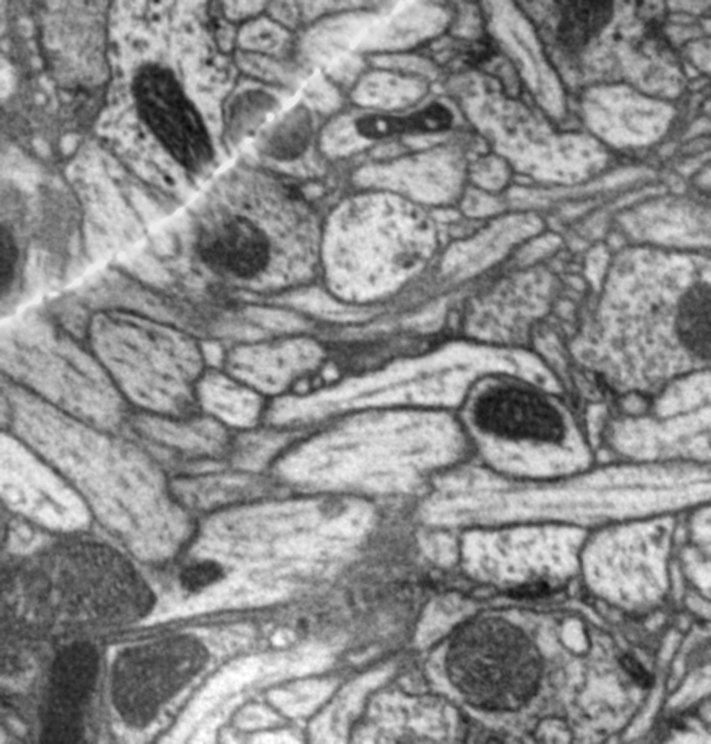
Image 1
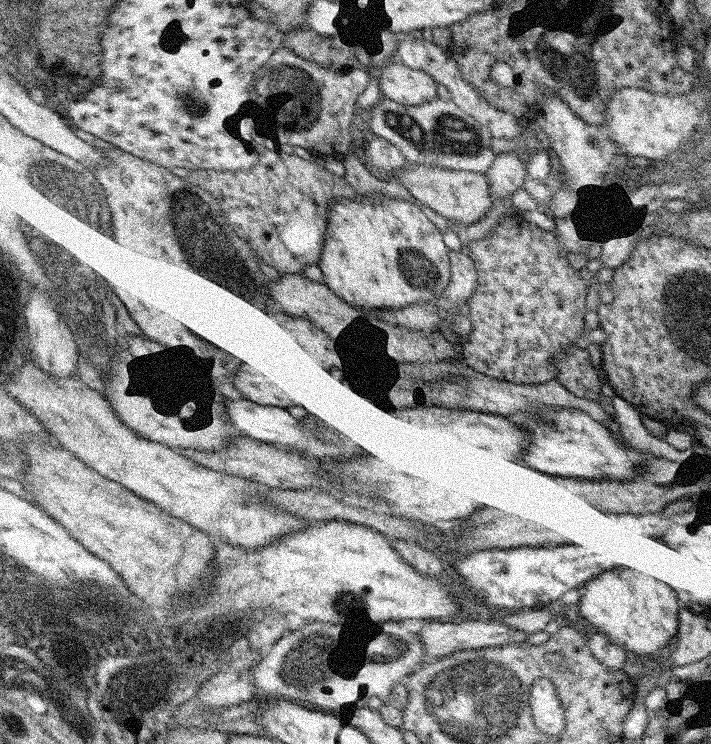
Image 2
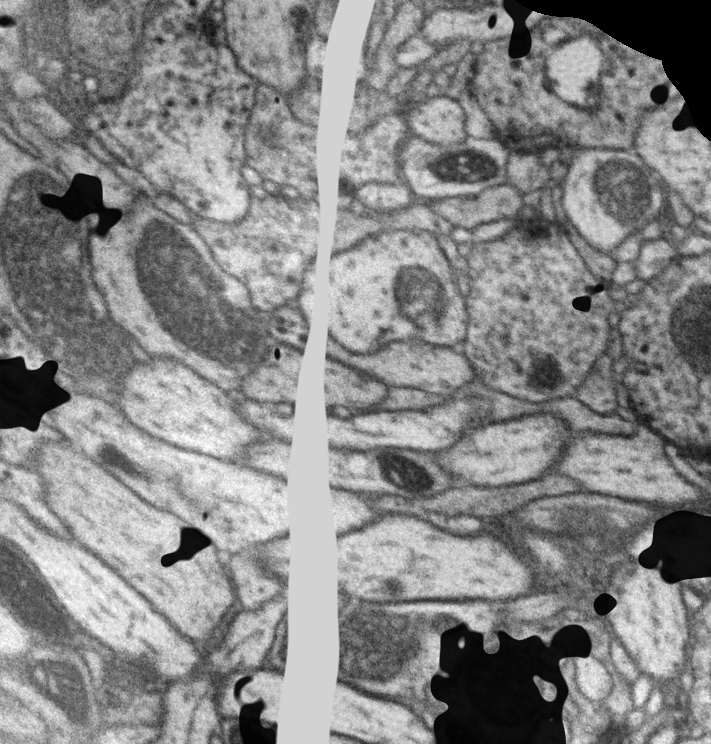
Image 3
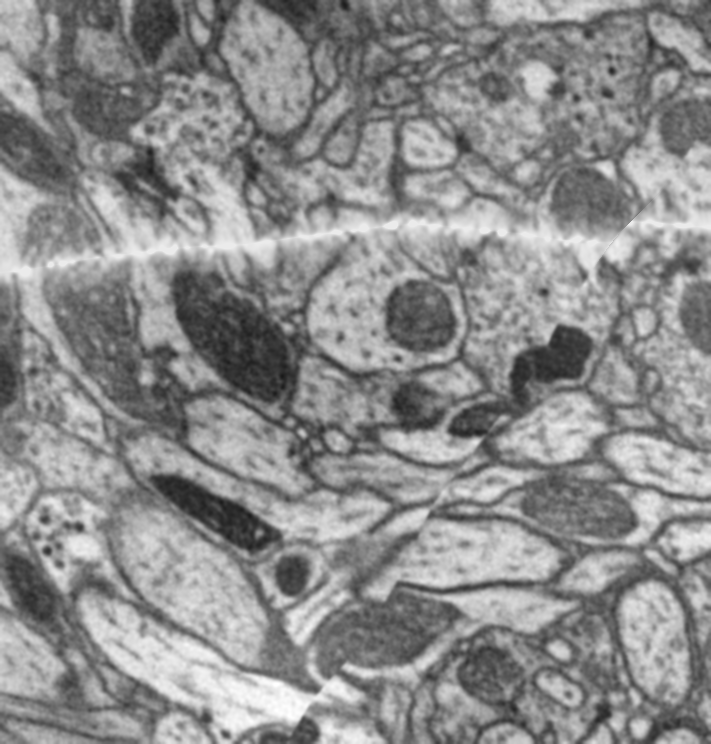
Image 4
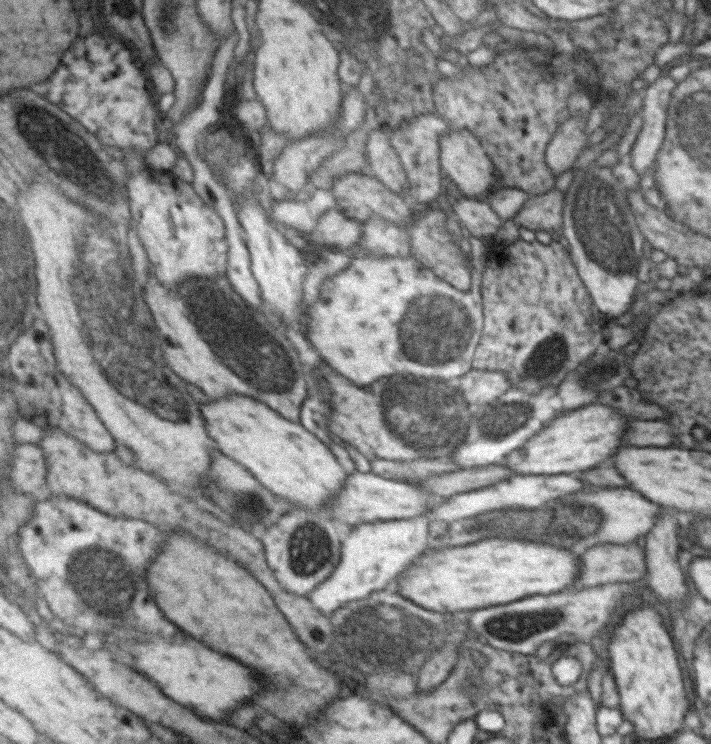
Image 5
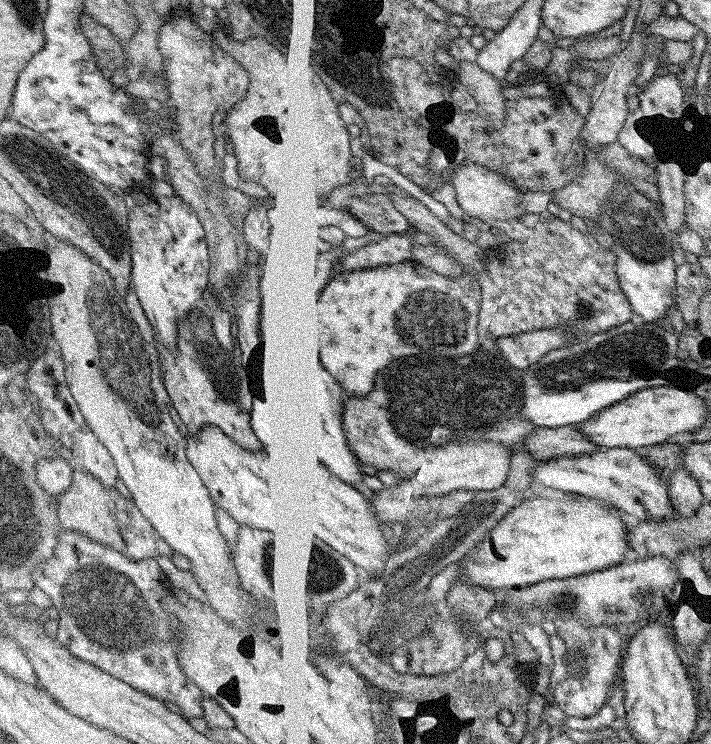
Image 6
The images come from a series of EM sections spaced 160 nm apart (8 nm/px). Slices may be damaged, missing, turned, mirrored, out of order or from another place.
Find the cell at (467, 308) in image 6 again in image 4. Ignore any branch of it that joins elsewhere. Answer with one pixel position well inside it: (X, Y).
(377, 310)

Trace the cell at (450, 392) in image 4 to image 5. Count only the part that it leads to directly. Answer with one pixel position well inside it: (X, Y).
(481, 387)

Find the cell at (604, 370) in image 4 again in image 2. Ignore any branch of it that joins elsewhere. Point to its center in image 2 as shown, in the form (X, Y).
(575, 371)

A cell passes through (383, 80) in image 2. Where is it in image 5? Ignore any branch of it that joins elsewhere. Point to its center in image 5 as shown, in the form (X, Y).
(466, 161)

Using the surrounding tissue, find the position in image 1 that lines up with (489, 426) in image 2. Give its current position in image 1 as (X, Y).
(484, 421)

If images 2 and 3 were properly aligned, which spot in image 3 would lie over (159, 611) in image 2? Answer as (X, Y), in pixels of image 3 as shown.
(149, 599)

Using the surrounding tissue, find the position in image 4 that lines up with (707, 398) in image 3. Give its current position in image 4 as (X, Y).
(708, 386)

